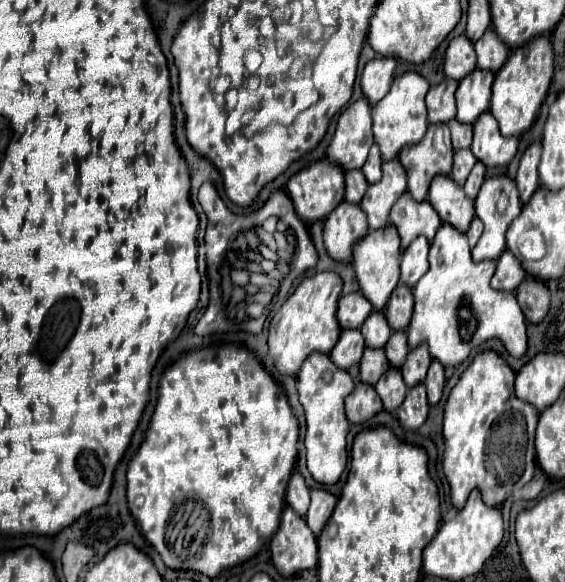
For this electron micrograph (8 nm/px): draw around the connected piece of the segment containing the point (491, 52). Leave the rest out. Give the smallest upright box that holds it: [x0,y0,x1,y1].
[474,27,510,73]

